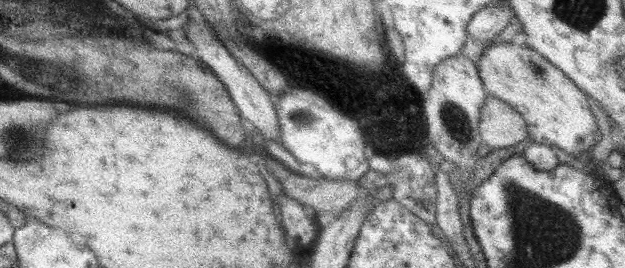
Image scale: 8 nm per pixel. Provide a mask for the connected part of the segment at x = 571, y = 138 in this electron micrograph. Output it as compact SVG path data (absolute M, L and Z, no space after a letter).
M508 42L487 45L478 57L477 72L487 94L508 103L526 122L526 139L529 144L546 144L577 157L594 147L596 119L588 106L587 96L572 83L558 68L550 64L538 52Z

